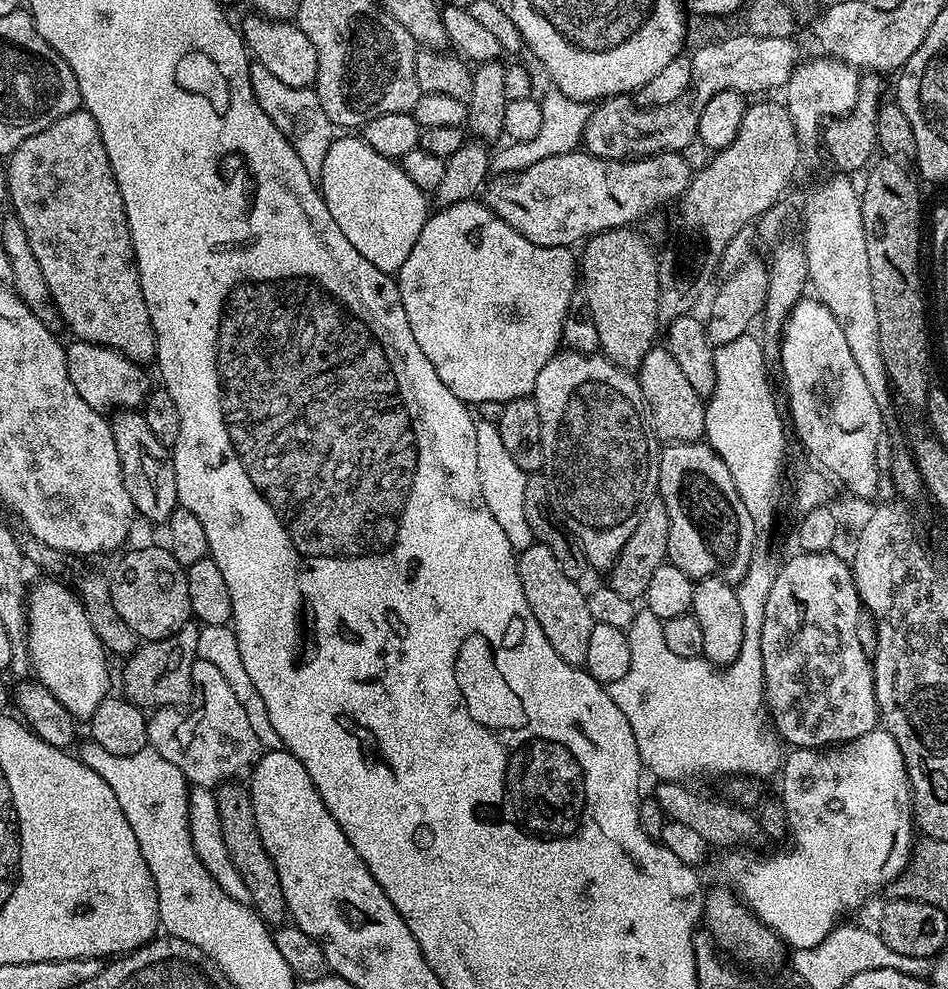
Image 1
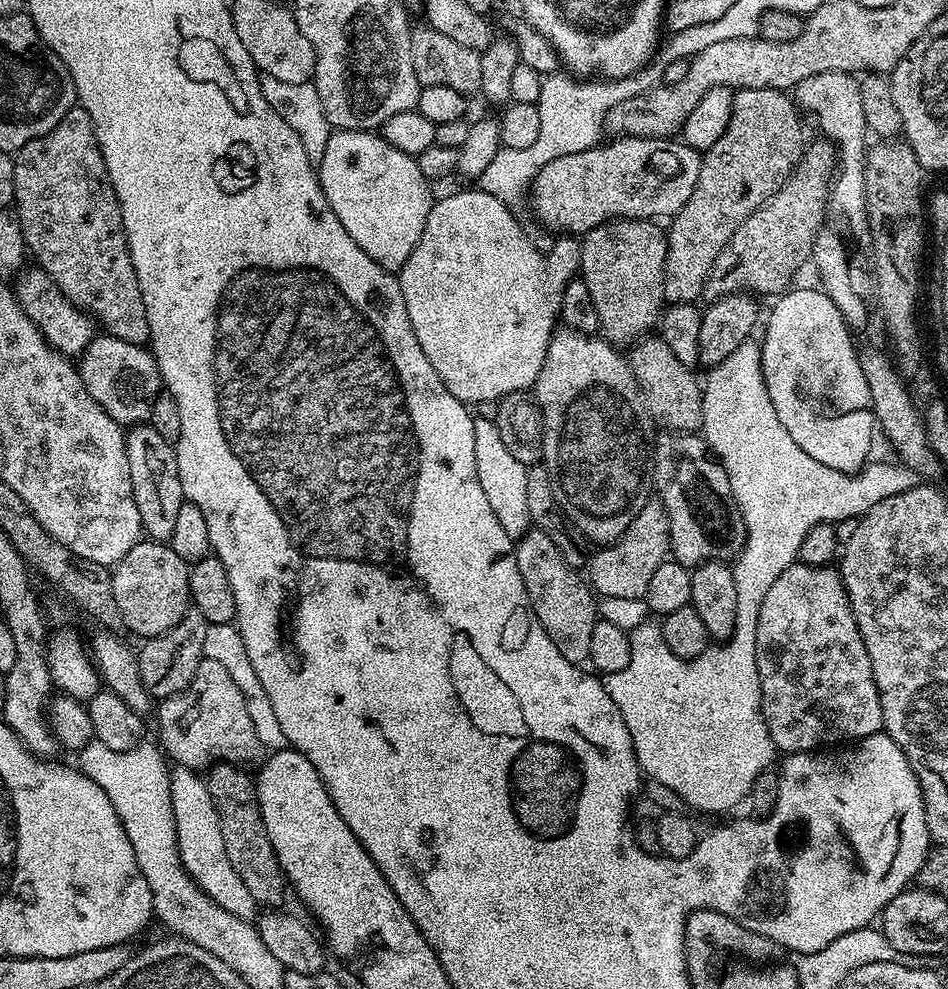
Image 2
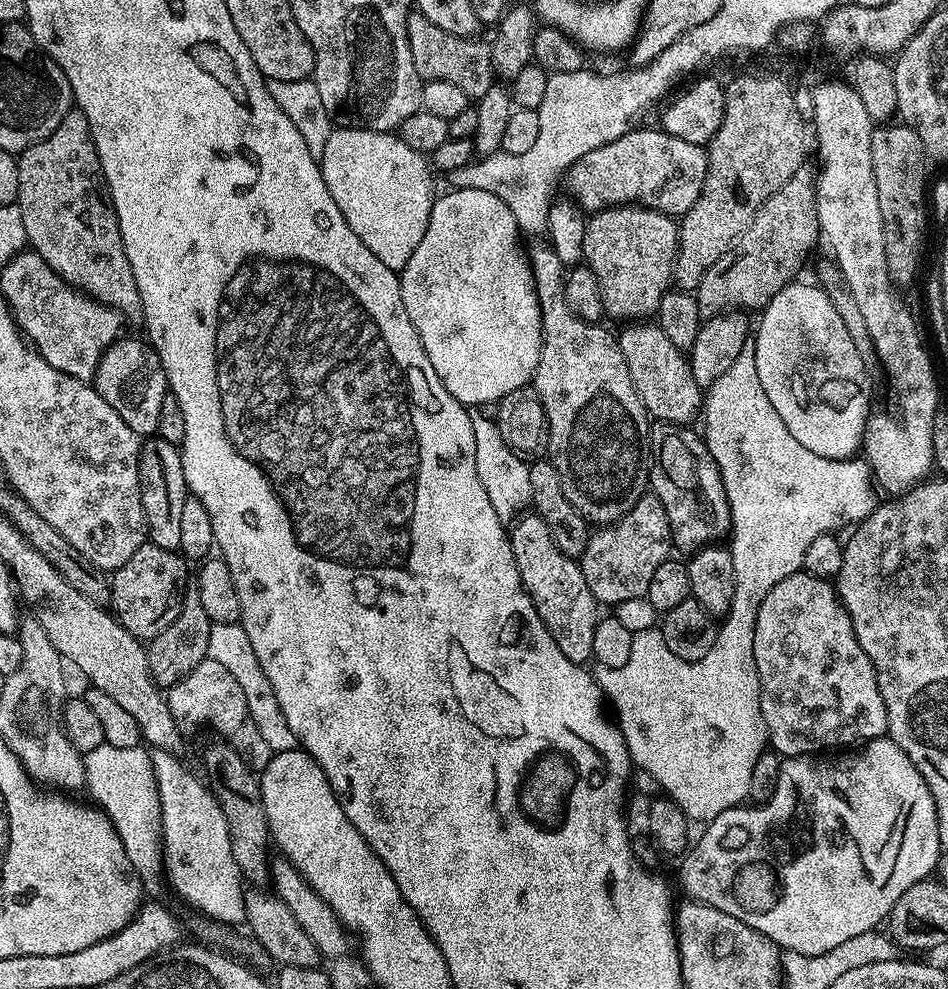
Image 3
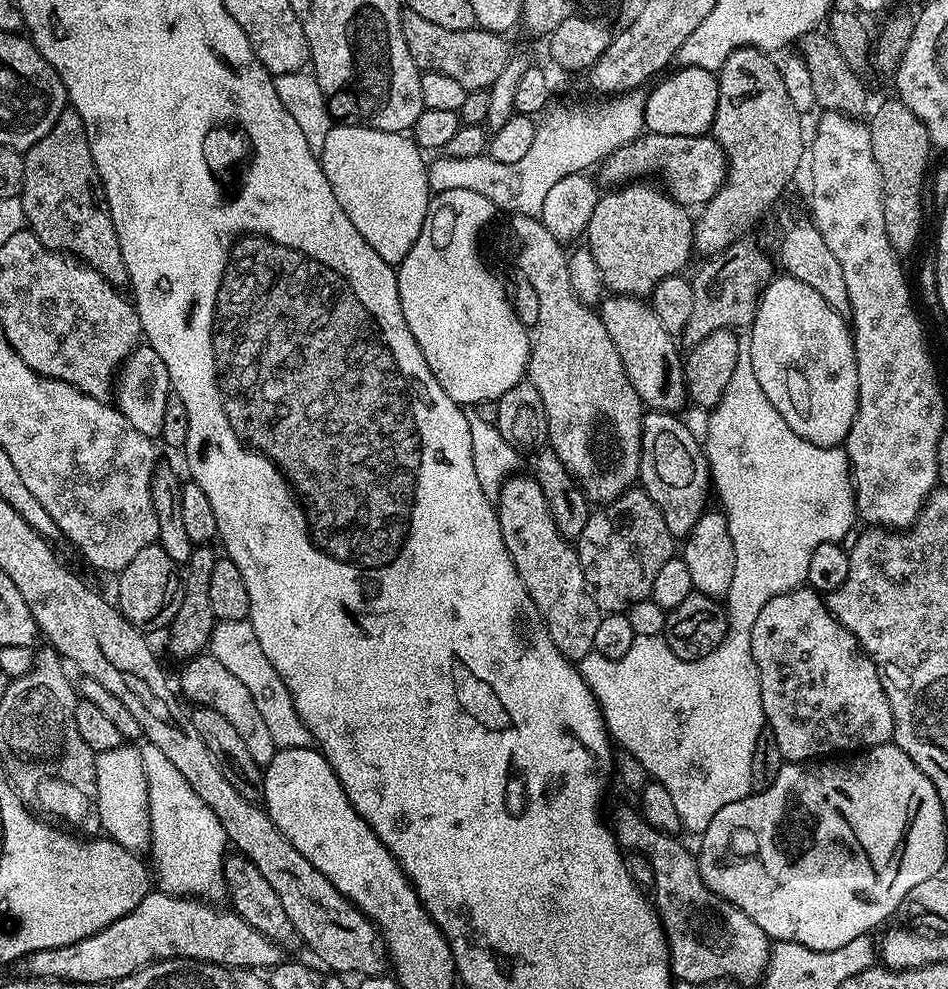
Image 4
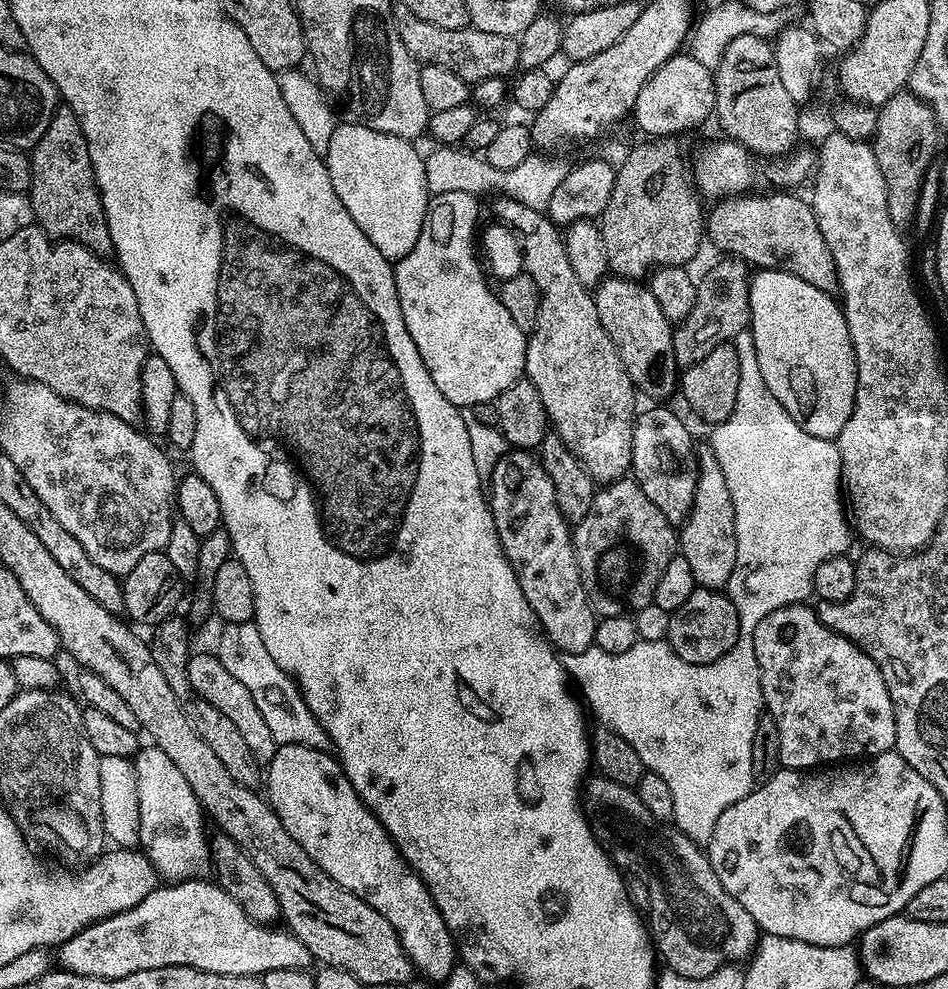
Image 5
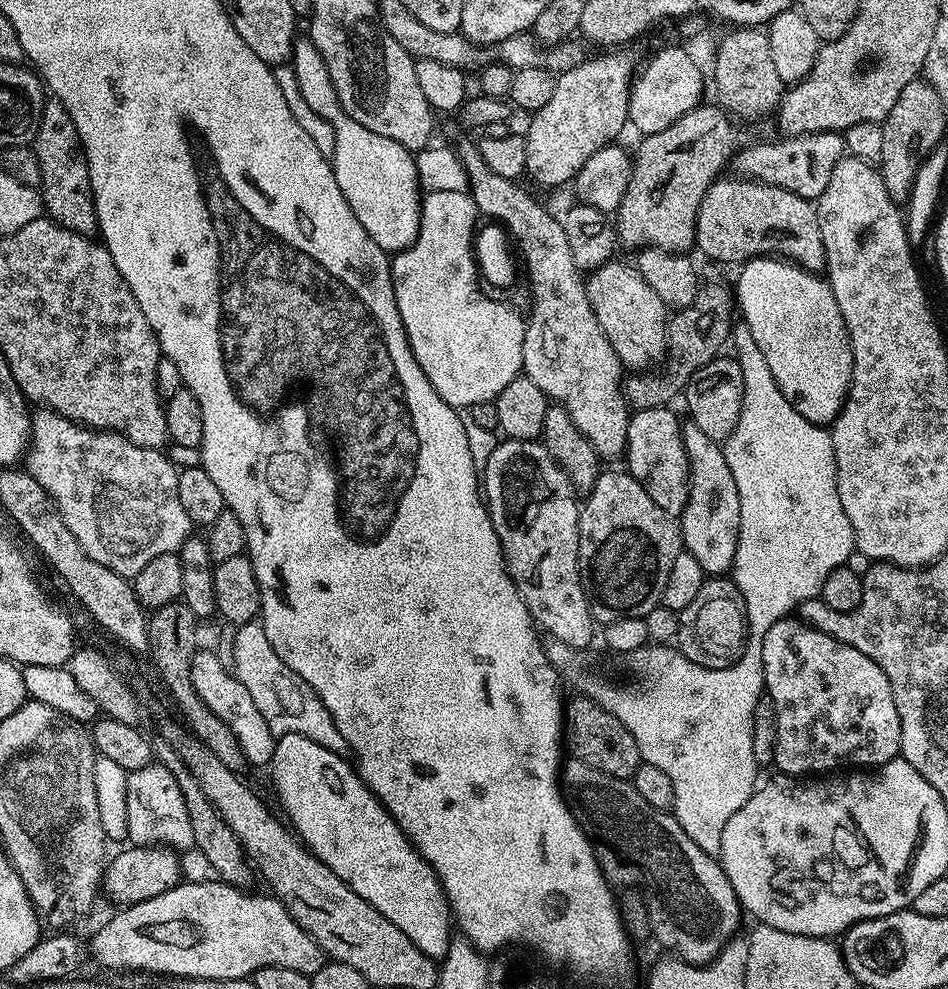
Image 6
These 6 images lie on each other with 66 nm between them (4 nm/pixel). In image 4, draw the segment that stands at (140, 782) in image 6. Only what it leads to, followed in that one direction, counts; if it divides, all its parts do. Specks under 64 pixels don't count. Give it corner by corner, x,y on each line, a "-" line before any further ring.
144,742
139,745
142,766
146,770
148,813
152,842
151,867
159,891
168,896
196,897
204,902
220,902
226,896
224,886
224,858
230,841
218,814
190,790
190,782
174,767
158,746

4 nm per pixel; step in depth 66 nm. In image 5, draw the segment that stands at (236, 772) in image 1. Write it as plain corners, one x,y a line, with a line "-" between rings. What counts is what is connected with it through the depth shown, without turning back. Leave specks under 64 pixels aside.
211,651
200,652
197,656
196,653
189,655
188,677
192,683
193,693
199,699
210,702
218,710
222,710
222,714
226,714
226,718
230,718
230,722
238,726
242,738
246,738
250,754
254,754
254,758
261,766
267,766
274,758
278,745
274,742
274,734
270,734
262,713
258,711
258,706
254,706
250,690
246,690
246,686
242,686
242,682
238,682
238,678
234,678
234,674
230,674
230,670
226,670
226,666
222,666
220,659

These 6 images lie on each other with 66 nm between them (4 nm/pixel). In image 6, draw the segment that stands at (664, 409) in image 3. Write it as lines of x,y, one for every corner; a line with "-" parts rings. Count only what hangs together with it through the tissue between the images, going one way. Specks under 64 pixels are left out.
620,258
607,260
593,272
587,273
586,287
594,318
598,318
602,334
610,338
610,346
614,346
614,354
618,354
621,365
628,370
655,369
666,355
664,343
670,310
662,298
646,286
646,278
642,278
635,263
623,264

